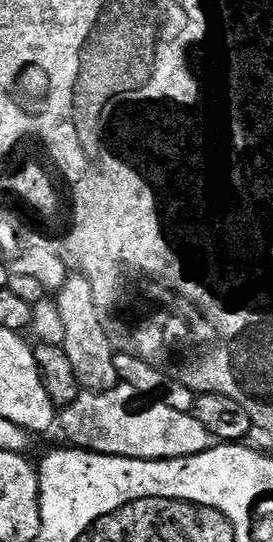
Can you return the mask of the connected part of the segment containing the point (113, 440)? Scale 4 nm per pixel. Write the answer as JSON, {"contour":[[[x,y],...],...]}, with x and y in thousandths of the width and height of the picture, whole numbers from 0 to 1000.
{"contour":[[[451,708],[388,723],[289,725],[267,744],[231,751],[212,782],[267,825],[487,849],[641,849],[755,834],[777,823],[769,797],[700,762],[575,742],[524,742],[491,716]]]}

